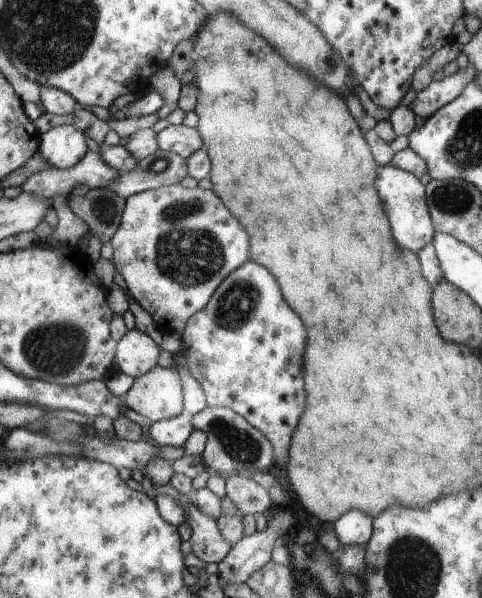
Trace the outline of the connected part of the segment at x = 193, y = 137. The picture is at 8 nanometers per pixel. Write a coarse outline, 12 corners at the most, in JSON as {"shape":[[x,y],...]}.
{"shape":[[170,125],[157,145],[182,159],[203,148],[196,128]]}

